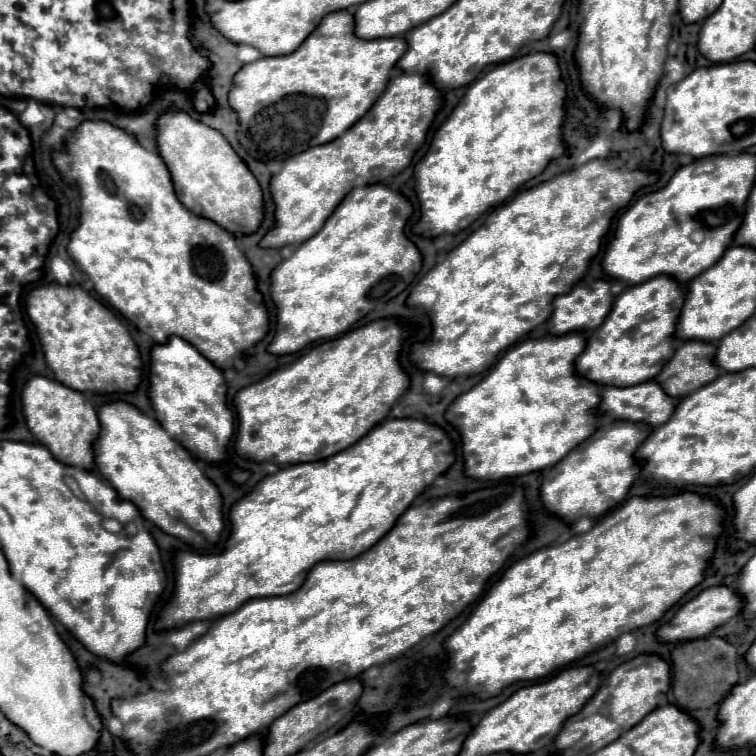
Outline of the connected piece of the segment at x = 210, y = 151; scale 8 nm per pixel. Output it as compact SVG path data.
M181 111L165 113L159 117L157 145L159 155L171 173L179 201L191 213L215 221L229 233L257 233L265 217L261 185L219 131L191 119Z

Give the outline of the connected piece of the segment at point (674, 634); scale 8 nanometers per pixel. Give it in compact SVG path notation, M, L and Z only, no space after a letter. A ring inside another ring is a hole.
M717 585L717 587L709 587L705 591L701 591L695 599L687 601L677 615L673 617L673 621L665 623L657 635L661 641L681 641L681 639L699 639L699 637L707 637L711 635L717 627L725 625L729 619L741 615L741 597L737 597L737 593L733 593L733 587L727 585Z

